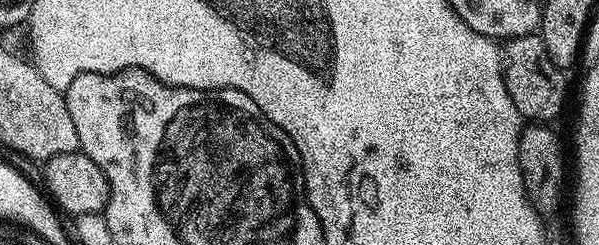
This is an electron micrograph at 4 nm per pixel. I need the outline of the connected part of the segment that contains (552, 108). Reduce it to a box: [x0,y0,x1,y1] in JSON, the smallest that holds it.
[502,34,568,122]

